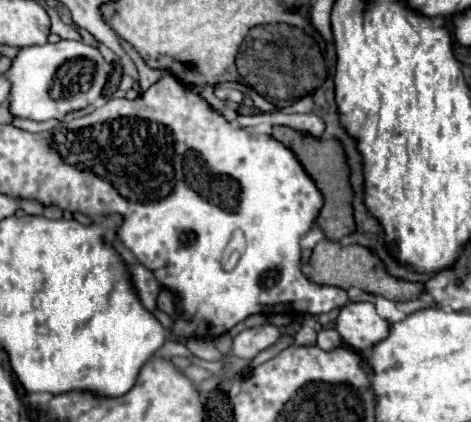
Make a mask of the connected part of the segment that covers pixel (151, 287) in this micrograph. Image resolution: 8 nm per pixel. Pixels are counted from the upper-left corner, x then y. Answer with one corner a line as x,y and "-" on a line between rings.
128,265
130,273
132,273
132,281
134,281
134,287
140,295
140,301
144,303
146,309
154,311
156,309
156,297
162,289
162,285
156,281
154,273
150,269
146,269
144,265

